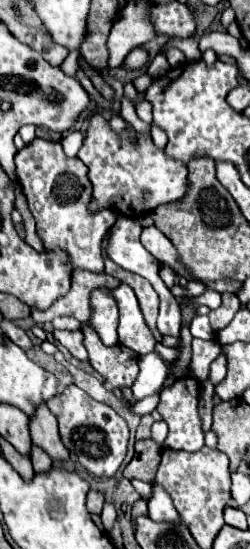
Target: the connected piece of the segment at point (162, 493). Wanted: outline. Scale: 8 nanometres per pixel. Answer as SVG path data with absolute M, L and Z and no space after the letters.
M152 480L152 496L148 500L148 516L154 522L174 522L174 524L182 522L172 504L170 494L162 486L156 486L156 480Z

